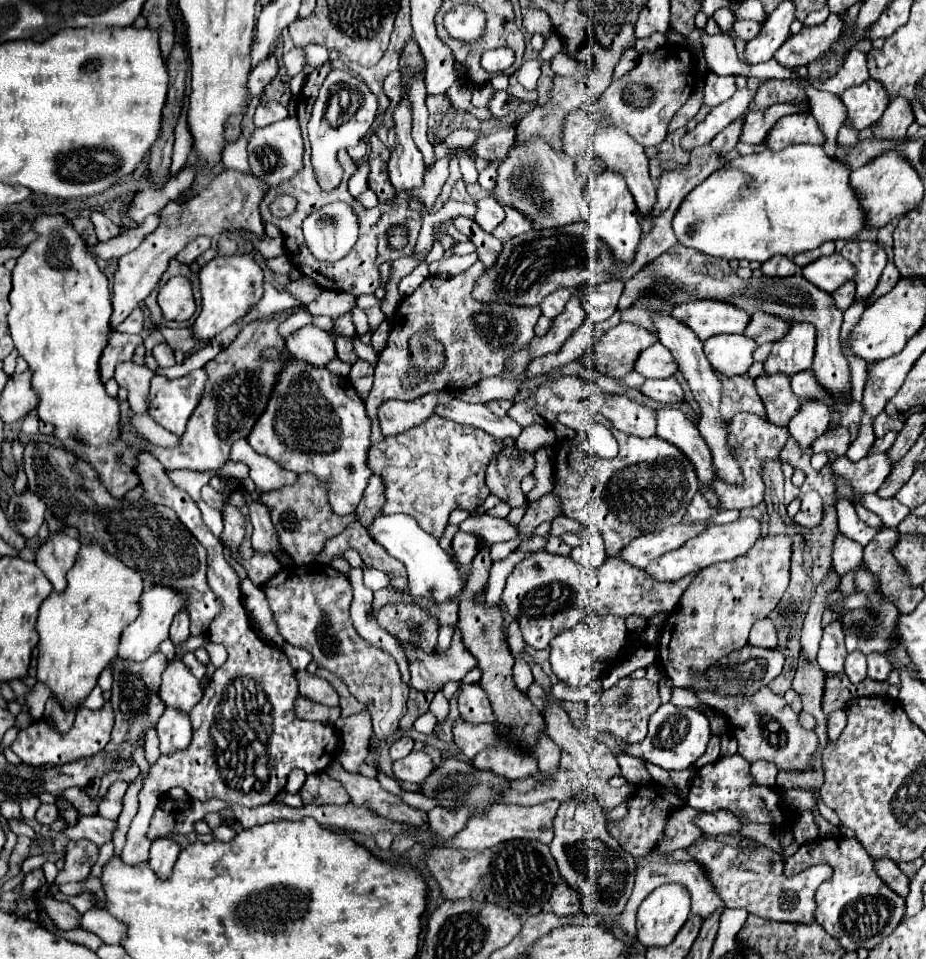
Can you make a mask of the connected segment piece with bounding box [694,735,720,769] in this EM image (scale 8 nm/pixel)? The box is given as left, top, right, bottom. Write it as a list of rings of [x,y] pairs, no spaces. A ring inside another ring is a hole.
[[[712,735],[706,753],[704,753],[704,755],[702,755],[694,765],[696,765],[696,769],[700,769],[700,767],[704,767],[704,765],[716,761],[718,757],[720,757],[720,737],[718,737],[718,735]]]

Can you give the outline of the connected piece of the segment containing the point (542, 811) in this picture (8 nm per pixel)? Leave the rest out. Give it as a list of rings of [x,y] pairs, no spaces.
[[[546,801],[534,807],[520,807],[520,805],[494,805],[484,817],[470,817],[466,827],[448,843],[448,847],[456,849],[488,849],[492,845],[498,845],[502,841],[512,841],[512,839],[534,839],[540,843],[550,843],[554,833],[552,833],[552,821],[556,817],[558,801]]]

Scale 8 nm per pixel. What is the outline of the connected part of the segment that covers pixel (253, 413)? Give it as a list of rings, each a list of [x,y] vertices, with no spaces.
[[[280,317],[278,321],[246,325],[226,349],[222,349],[212,361],[206,363],[206,391],[200,401],[200,407],[196,407],[196,411],[192,413],[192,419],[188,421],[186,433],[182,435],[178,447],[164,449],[156,445],[146,445],[132,433],[126,433],[122,437],[134,447],[154,453],[166,469],[192,469],[216,473],[224,463],[228,463],[232,443],[238,441],[238,437],[246,437],[252,431],[256,419],[268,403],[268,397],[276,383],[276,375],[280,371],[280,363],[262,361],[260,353],[264,347],[274,347],[278,351],[284,349],[284,339],[276,331],[282,319],[284,317]]]

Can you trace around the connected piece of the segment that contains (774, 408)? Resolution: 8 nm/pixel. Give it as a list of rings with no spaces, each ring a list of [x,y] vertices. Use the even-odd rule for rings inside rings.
[[[758,375],[754,387],[766,407],[766,417],[776,425],[788,425],[798,411],[798,399],[792,395],[788,375]]]

